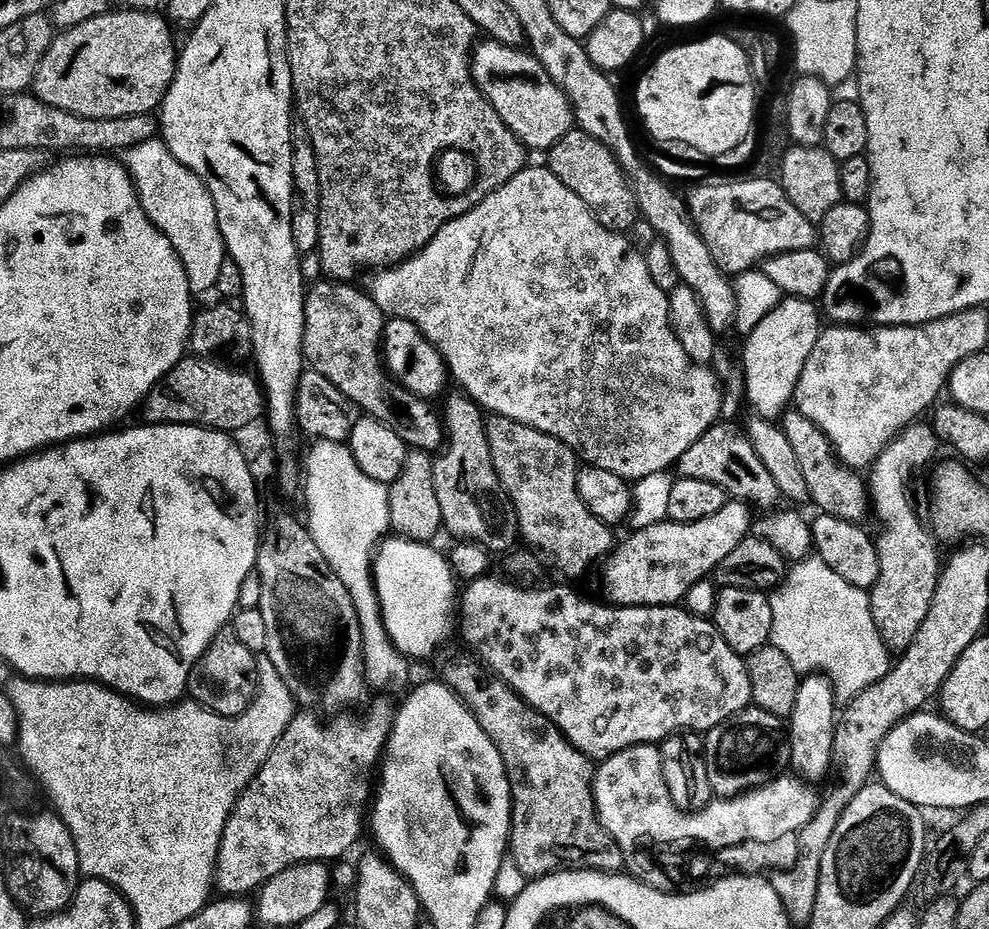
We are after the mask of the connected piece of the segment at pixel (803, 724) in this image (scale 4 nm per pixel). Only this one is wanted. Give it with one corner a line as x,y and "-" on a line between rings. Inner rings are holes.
808,674
801,679
798,702
794,702
792,727
792,764
797,773
820,776
827,770
836,750
838,701
835,686
827,674

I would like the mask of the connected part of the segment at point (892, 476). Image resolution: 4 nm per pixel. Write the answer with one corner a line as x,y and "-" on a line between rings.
931,423
909,424
884,449
870,468
870,508
880,519
880,536
875,537
880,573
878,582
870,590
874,622
881,638
892,650
903,650
914,642
914,634
922,630
926,614
934,602
936,587
942,571
942,556
934,537
920,521
912,496
908,493
908,479
920,472
942,448
936,429

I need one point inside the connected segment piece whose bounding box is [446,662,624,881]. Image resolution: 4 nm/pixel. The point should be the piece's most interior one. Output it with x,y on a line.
555,828

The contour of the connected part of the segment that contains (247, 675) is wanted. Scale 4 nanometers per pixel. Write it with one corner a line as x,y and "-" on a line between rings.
226,626
214,637
203,658
196,663
190,681
190,696
195,703
204,705
217,716
239,718
256,697
257,683
257,653
246,650
246,646
238,642
238,634
234,634
232,627

